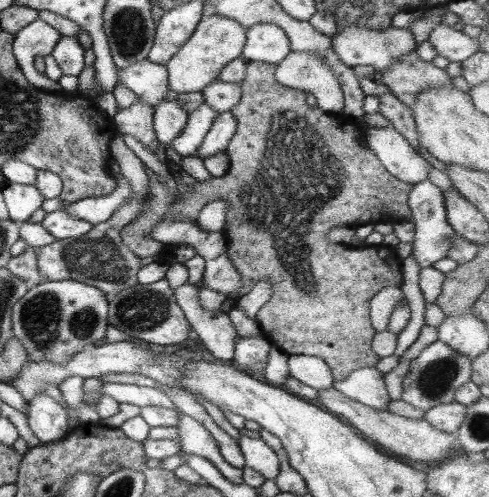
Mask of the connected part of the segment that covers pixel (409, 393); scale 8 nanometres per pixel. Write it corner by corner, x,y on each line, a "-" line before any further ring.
438,340
426,346
422,353
410,364
408,373
402,381
402,401
425,412
454,401
456,390
471,381
472,359
450,349
446,343

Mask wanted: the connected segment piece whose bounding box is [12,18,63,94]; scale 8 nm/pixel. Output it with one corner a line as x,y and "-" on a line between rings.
38,18
21,28
12,43
12,53
26,80
37,88
57,94
63,94
63,88
58,81
36,70
35,59
51,54
61,36
54,27

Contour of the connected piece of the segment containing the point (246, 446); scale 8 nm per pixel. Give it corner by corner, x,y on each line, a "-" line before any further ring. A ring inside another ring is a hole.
241,431
238,440
240,450
245,459
245,465
260,472
264,479
276,479
280,474
280,462
275,450
262,439
248,438

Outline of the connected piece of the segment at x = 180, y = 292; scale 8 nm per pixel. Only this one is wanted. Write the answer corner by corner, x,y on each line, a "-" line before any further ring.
190,283
175,289
175,299
206,352
220,362
233,363
238,340
232,326
234,315
205,309
199,301
199,288

